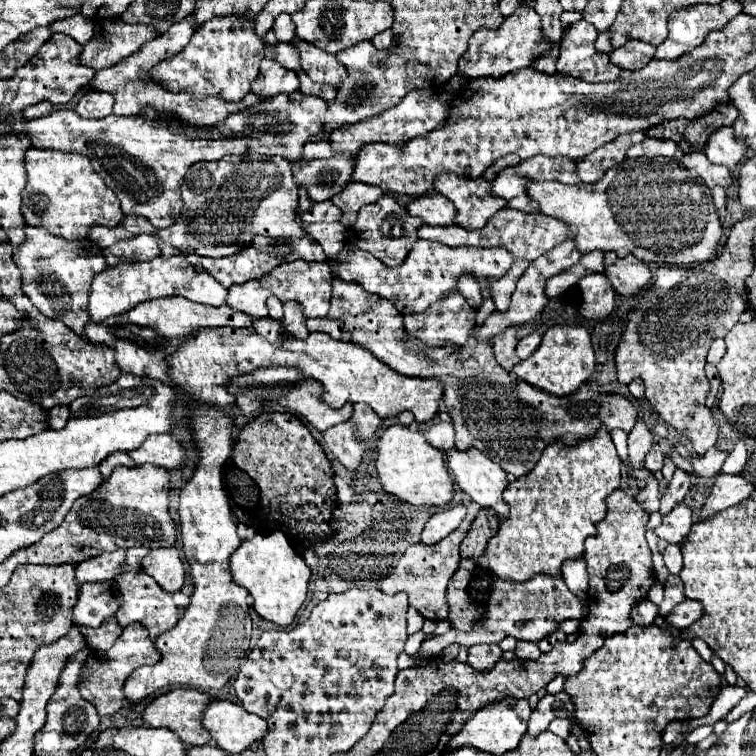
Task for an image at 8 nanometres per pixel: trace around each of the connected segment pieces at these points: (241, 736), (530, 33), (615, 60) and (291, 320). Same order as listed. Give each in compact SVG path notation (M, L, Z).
M215 699L203 713L203 727L219 749L225 753L241 753L255 741L261 741L267 723L231 701Z
M517 9L509 17L503 19L499 29L477 29L469 41L467 53L459 59L459 75L467 75L469 79L475 77L503 77L513 73L515 69L529 67L535 57L549 51L551 43L541 35L539 29L539 15L531 9Z
M629 41L627 45L613 49L609 53L609 59L613 65L619 65L621 69L629 69L629 71L637 71L643 69L643 65L647 65L653 59L655 47L643 41Z
M285 301L283 303L285 315L283 315L283 329L287 329L293 337L307 337L309 331L305 327L305 315L303 315L303 307L295 301Z

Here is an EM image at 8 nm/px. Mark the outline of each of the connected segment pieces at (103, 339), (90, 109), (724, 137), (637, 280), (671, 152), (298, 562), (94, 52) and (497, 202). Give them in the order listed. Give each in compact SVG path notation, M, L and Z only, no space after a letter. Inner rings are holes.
M163 297L163 299L151 299L135 305L131 311L107 317L101 323L89 321L85 325L85 337L93 343L103 343L107 347L115 349L117 365L123 367L123 373L135 373L137 377L149 377L157 379L161 383L169 383L167 377L167 355L173 353L179 339L191 335L199 327L249 327L253 317L231 309L229 305L211 307L203 303L191 303L185 297Z
M89 91L79 99L75 111L81 117L107 117L113 113L113 103L115 99L111 97L111 93Z
M719 127L709 135L709 139L703 147L703 153L713 163L727 165L733 171L741 163L741 159L745 157L747 145L743 145L743 141L739 141L735 137L731 127Z
M605 253L605 275L621 295L635 295L651 281L649 265L637 261L633 255L617 257L615 253Z
M647 139L643 143L643 153L645 157L655 157L655 155L663 155L663 157L675 157L677 153L677 145L669 139Z
M273 531L269 535L257 533L253 539L245 539L229 561L233 583L243 585L255 599L255 611L281 627L293 623L295 613L303 605L307 597L307 581L311 577L311 569L305 565L303 557L289 545L287 537L281 531Z
M113 19L113 21L107 21L103 25L101 31L95 31L95 35L91 37L89 43L83 45L83 55L81 55L81 61L83 65L87 67L93 67L95 71L101 71L101 69L107 69L115 63L119 63L121 59L137 53L147 41L155 39L159 33L155 31L153 25L145 25L145 23L125 23L123 19Z
M443 173L437 177L435 187L441 195L453 201L459 209L459 225L465 229L481 229L499 209L503 209L503 199L491 193L491 183L483 177L469 179L455 173Z

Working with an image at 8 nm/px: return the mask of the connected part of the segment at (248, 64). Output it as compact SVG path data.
M249 15L213 17L195 31L181 53L159 61L147 75L171 93L189 93L197 99L213 95L225 101L241 101L251 91L259 63L265 57L263 41L257 37L253 25L255 19Z

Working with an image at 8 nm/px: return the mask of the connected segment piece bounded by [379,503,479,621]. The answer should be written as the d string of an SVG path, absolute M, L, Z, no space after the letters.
M469 503L467 505L467 517L445 539L441 539L435 545L423 545L423 543L409 545L409 549L401 555L395 569L387 577L381 579L379 589L383 589L383 593L389 593L389 595L397 593L397 591L405 591L409 595L409 605L415 607L425 619L431 619L431 621L447 619L447 613L449 613L449 605L447 605L447 599L445 599L447 583L459 567L459 561L461 561L459 547L461 547L461 541L465 539L469 525L471 525L471 521L475 519L477 513L479 513L479 509L473 509L473 503Z

